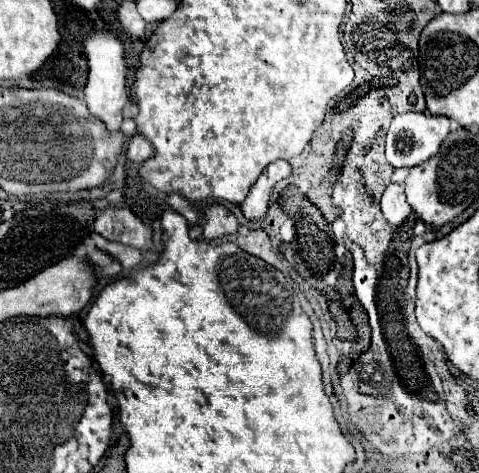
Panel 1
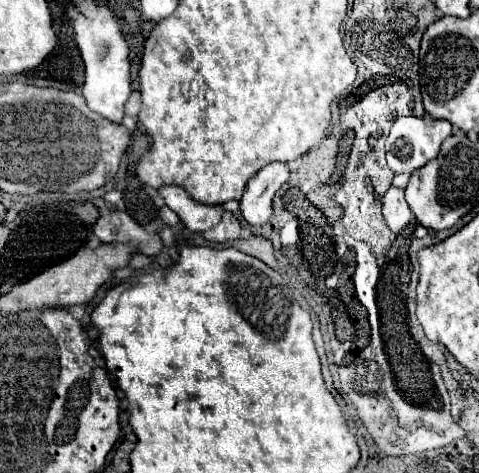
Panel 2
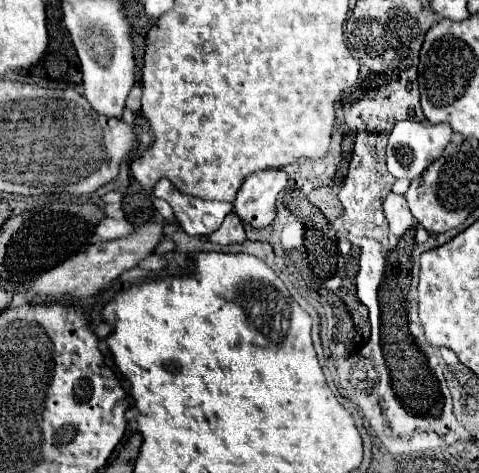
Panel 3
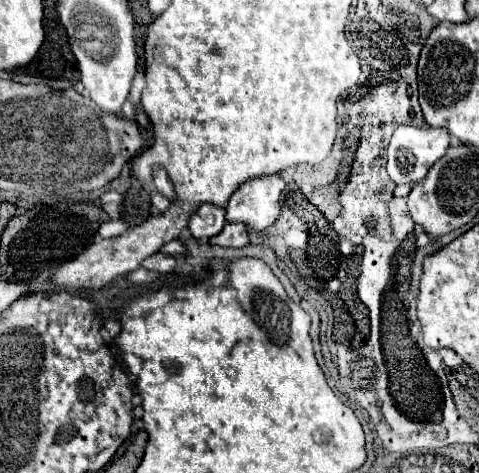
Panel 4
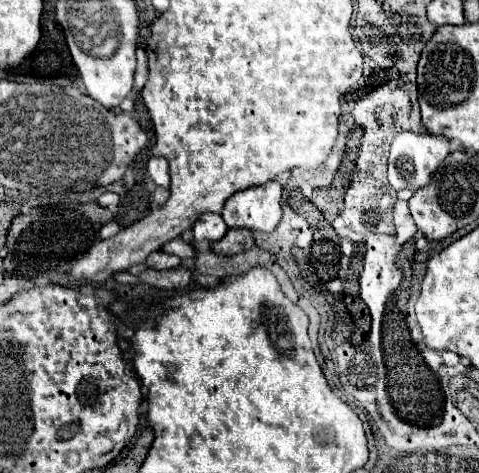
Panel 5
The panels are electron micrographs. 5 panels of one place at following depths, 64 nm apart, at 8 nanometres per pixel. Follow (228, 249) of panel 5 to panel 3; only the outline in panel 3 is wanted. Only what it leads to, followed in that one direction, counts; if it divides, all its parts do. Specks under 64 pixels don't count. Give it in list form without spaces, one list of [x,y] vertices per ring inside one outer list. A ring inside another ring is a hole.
[[[234,212],[228,214],[228,216],[224,218],[222,226],[220,226],[216,232],[212,232],[212,234],[208,236],[208,240],[210,240],[210,242],[216,242],[216,244],[222,244],[222,246],[232,244],[232,242],[242,242],[242,240],[246,240],[246,234],[244,234],[244,228],[242,228],[240,218],[238,218]]]

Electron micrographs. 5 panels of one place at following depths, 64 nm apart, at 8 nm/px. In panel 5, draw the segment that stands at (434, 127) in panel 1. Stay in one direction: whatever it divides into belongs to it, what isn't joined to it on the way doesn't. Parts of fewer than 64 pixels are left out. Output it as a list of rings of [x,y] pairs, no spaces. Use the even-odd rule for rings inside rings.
[[[398,132],[390,146],[388,156],[388,182],[400,190],[400,188],[422,188],[430,182],[430,174],[438,168],[438,164],[450,154],[450,140],[444,140],[444,136],[430,136],[428,132],[416,134],[416,132]]]

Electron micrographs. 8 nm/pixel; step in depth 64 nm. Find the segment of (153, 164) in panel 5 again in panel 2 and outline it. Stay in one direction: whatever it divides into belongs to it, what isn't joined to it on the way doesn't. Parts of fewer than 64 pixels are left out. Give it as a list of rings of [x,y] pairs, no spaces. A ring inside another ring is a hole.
[[[166,186],[166,188],[160,188],[158,192],[164,198],[166,206],[172,208],[180,216],[184,226],[192,232],[204,232],[204,230],[210,230],[212,226],[216,226],[220,222],[220,214],[224,210],[232,210],[232,212],[238,210],[238,202],[226,202],[220,206],[200,204],[200,202],[192,200],[178,186]]]

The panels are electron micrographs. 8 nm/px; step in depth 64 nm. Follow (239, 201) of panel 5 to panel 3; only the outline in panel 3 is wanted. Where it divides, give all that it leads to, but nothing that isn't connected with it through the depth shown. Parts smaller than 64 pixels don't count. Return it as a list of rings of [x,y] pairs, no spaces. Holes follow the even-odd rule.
[[[280,168],[248,176],[234,200],[234,212],[254,228],[268,226],[276,216],[276,196],[286,186],[288,174]]]

